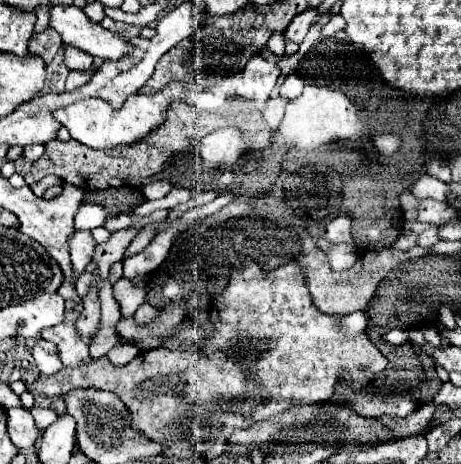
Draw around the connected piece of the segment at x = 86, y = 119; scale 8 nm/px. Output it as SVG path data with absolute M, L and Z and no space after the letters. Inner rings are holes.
M174 82L166 86L164 90L146 96L146 94L134 94L130 96L120 110L114 110L110 104L99 98L87 98L82 102L70 104L66 108L60 108L54 112L54 118L68 128L70 136L94 150L106 150L106 148L118 148L118 146L134 146L138 140L146 138L152 130L156 130L164 120L166 120L166 110L170 102L182 98L184 84Z

